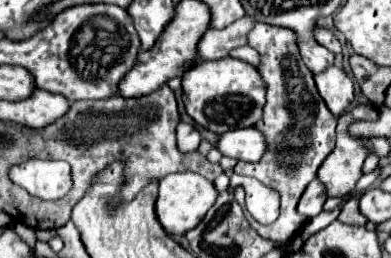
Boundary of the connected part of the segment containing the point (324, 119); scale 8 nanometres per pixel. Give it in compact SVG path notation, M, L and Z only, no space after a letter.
M256 22L248 34L248 44L260 54L258 72L266 84L266 104L262 110L262 120L256 122L256 128L262 130L266 138L266 154L258 162L238 162L234 166L236 174L252 176L264 186L280 194L280 218L270 224L258 224L244 206L244 188L234 188L234 198L246 212L250 226L272 242L290 242L304 226L310 222L304 214L298 214L298 198L304 194L306 186L316 178L316 172L324 158L334 150L334 128L336 118L330 114L328 106L322 102L318 90L314 90L314 78L306 66L298 66L300 54L296 48L294 32L288 28L278 28L270 24Z

